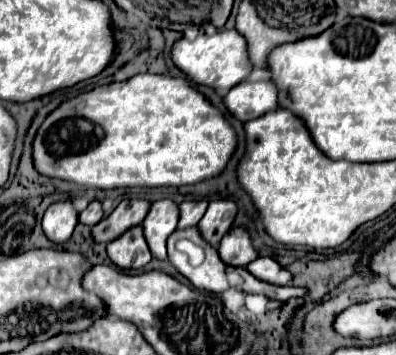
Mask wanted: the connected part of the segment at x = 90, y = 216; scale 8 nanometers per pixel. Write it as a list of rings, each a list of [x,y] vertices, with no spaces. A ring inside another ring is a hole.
[[[93,200],[93,202],[79,214],[79,222],[89,224],[89,226],[95,226],[101,218],[103,218],[103,210],[101,210],[101,202],[99,202],[99,200]]]

